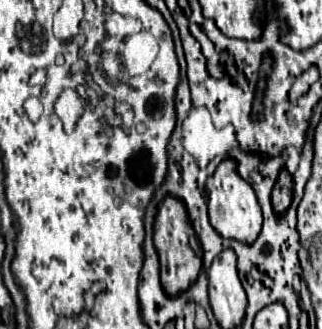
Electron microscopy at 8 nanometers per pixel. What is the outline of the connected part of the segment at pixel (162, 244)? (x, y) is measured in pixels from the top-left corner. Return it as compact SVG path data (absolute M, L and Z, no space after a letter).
M177 197L163 199L163 203L155 215L155 223L153 223L153 243L155 243L155 251L159 255L159 261L161 261L163 289L171 297L189 289L189 285L193 285L193 281L197 279L197 273L201 271L203 249L201 249L201 243L199 243L193 227L191 227L187 207L181 199L177 199Z

